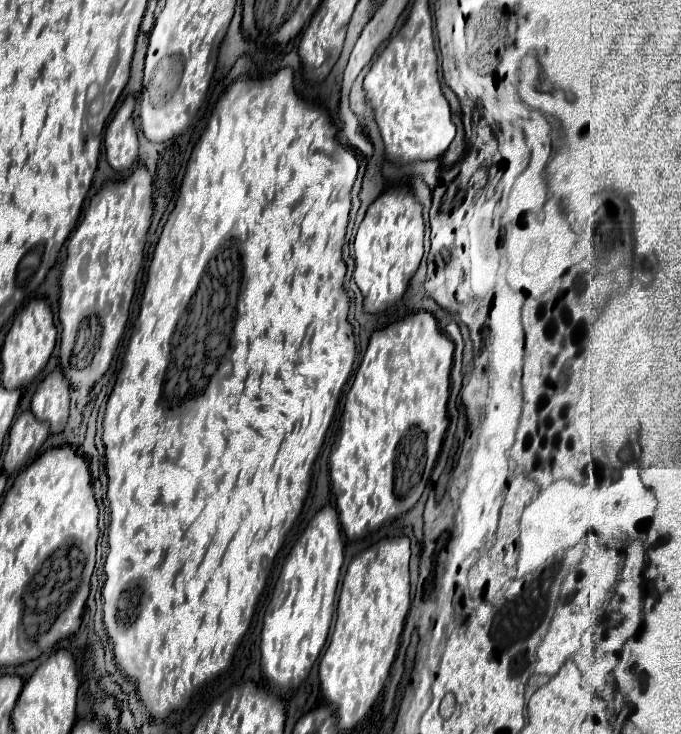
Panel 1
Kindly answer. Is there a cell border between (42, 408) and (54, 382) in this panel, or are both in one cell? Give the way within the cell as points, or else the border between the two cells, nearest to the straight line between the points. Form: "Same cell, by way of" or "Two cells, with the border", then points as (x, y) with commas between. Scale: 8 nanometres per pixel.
Same cell, by way of (41, 397)

